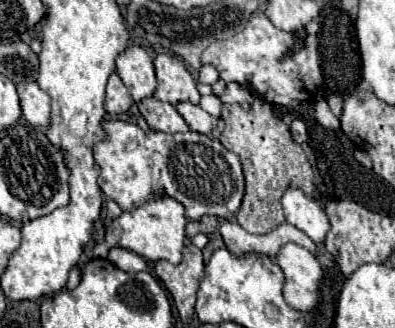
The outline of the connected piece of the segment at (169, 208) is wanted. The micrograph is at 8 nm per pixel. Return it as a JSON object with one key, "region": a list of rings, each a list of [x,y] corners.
{"region":[[[169,196],[155,198],[133,212],[123,212],[107,228],[107,238],[104,243],[94,246],[94,258],[106,259],[112,247],[121,246],[151,262],[169,260],[171,264],[179,264],[183,248],[185,248],[185,224],[187,224],[183,212],[185,212],[183,206]]]}

